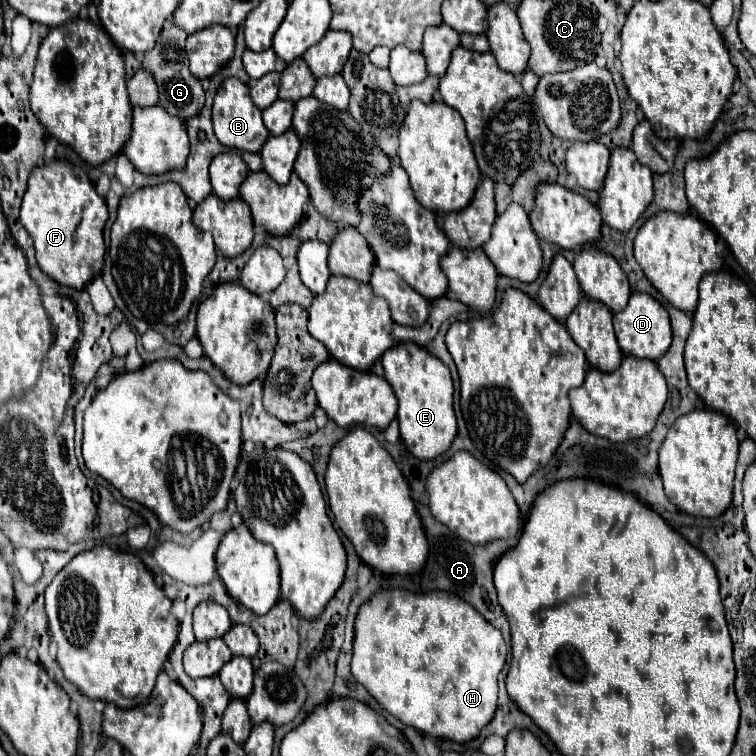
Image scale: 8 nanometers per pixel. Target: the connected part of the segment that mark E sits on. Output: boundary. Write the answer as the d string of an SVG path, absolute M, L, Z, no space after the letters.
M399 342L391 346L383 354L381 362L385 368L385 378L399 400L397 422L401 440L413 456L419 456L421 460L433 460L451 446L457 434L457 420L453 410L453 378L449 368L415 342Z

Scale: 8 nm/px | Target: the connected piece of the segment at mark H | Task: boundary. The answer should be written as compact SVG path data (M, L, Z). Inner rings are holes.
M403 588L379 590L361 604L355 618L351 672L359 684L393 716L415 730L469 742L475 738L497 710L497 676L507 660L507 644L501 632L491 626L471 604L451 592L431 590L413 594Z

